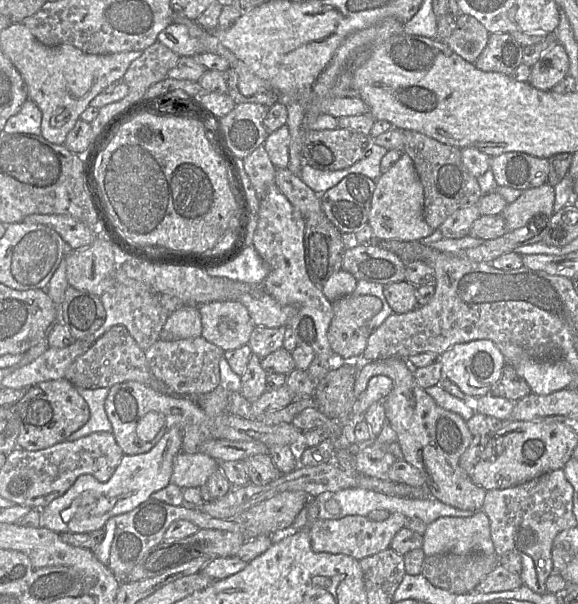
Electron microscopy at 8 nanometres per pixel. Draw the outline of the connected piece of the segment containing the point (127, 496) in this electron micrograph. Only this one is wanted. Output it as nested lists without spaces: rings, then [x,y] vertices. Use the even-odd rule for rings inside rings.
[[[173,426],[148,452],[137,455],[124,454],[108,481],[99,482],[89,474],[79,476],[62,496],[40,509],[39,526],[58,534],[84,533],[104,528],[110,518],[132,511],[147,501],[154,492],[170,483],[173,461],[183,452],[182,443],[181,428]]]

